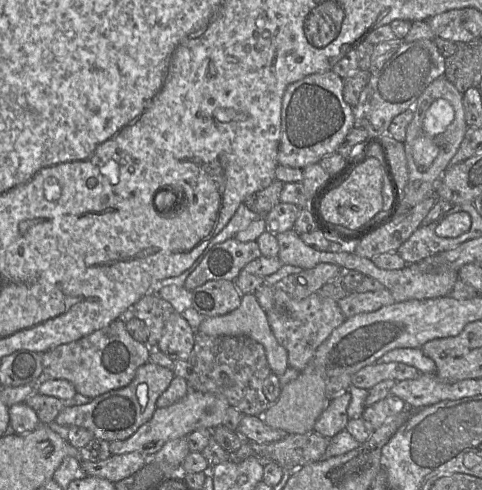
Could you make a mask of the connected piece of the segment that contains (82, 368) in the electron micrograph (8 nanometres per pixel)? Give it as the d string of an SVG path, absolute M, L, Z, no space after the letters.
M119 318L87 336L43 353L43 373L38 384L48 379L68 380L77 393L92 400L130 384L138 368L149 361L150 354L151 348L147 344L136 341L128 333L125 319Z

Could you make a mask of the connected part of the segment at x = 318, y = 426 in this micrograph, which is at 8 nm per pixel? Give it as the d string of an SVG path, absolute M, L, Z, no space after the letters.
M346 391L335 399L328 401L323 412L315 422L313 431L326 438L332 438L340 431L345 430L349 420L347 408L351 394Z

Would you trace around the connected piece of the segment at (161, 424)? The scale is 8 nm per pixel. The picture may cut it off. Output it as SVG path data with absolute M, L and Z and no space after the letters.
M189 388L180 401L164 408L156 408L152 418L143 424L133 435L125 440L112 441L109 444L111 455L139 452L153 456L170 440L187 437L199 428L215 429L222 425L230 404L221 394L204 393Z

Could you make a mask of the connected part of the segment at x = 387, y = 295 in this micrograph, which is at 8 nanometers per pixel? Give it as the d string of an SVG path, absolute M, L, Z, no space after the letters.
M384 288L365 293L348 293L338 301L338 305L345 318L349 318L356 314L376 311L395 302L391 292Z

